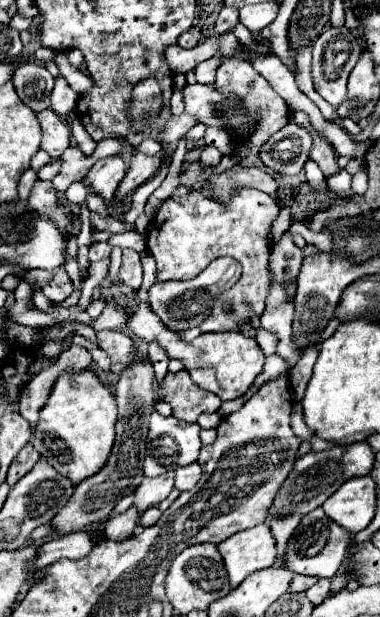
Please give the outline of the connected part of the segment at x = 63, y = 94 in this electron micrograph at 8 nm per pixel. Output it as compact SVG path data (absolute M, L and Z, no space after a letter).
M59 75L55 79L55 87L53 87L53 93L51 93L51 109L57 113L57 115L67 115L69 111L73 111L77 105L77 95L75 91L67 85L67 81Z

